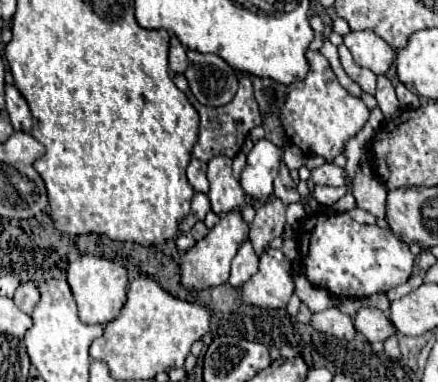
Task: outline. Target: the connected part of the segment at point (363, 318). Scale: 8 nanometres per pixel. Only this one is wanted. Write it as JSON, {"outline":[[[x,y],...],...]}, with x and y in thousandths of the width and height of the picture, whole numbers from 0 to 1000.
{"outline":[[[829,804],[815,830],[806,835],[811,861],[838,887],[838,893],[879,893],[884,882],[893,882],[902,866],[897,846],[888,840],[884,819],[870,809],[852,809],[852,804]]]}

